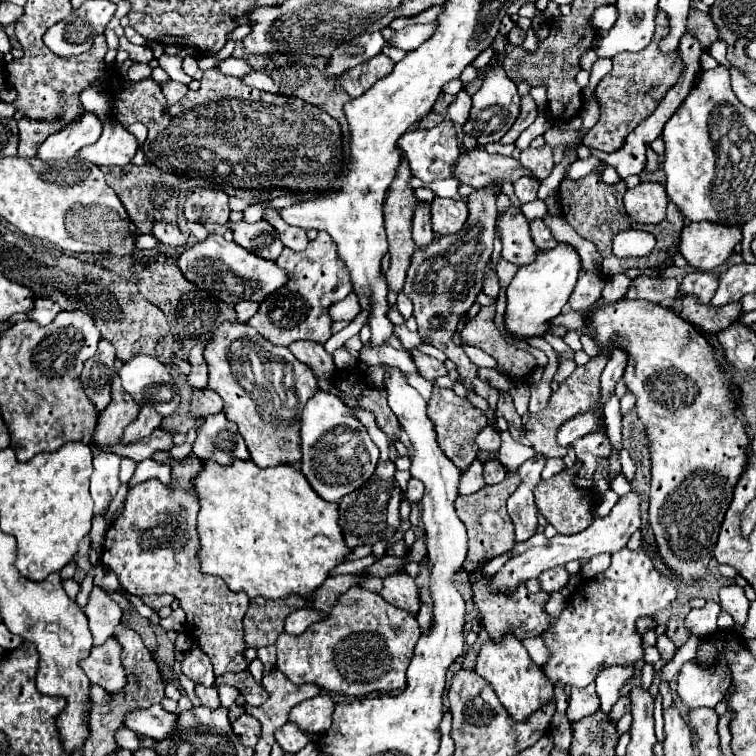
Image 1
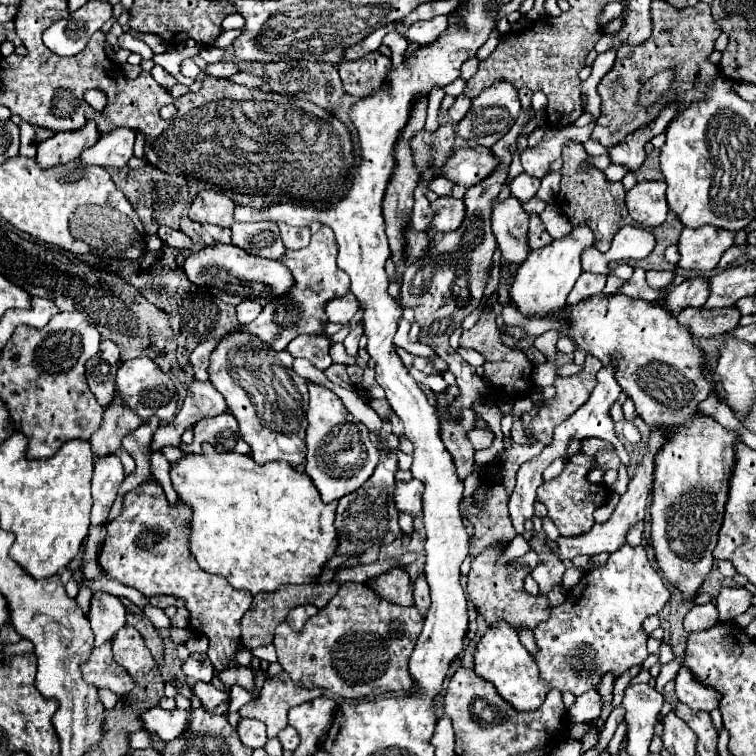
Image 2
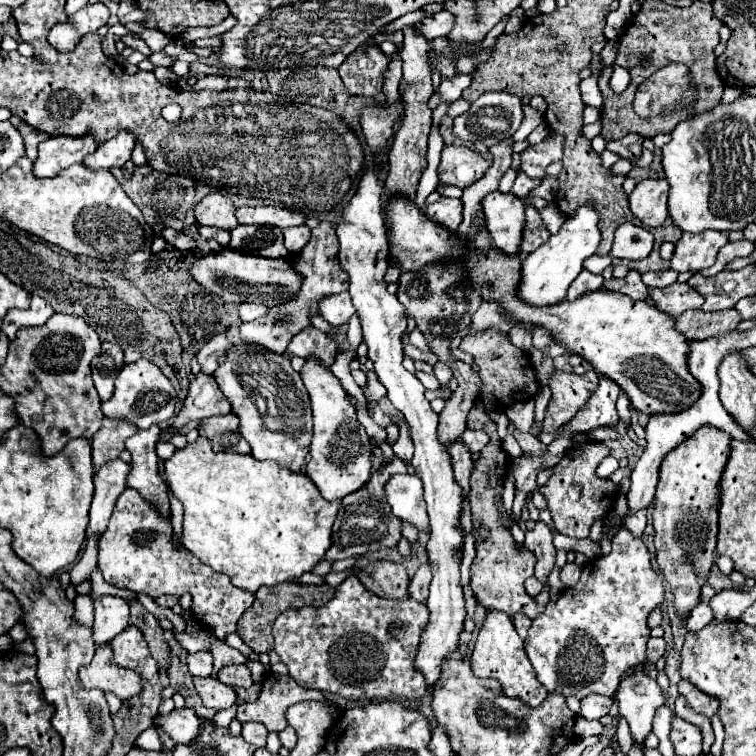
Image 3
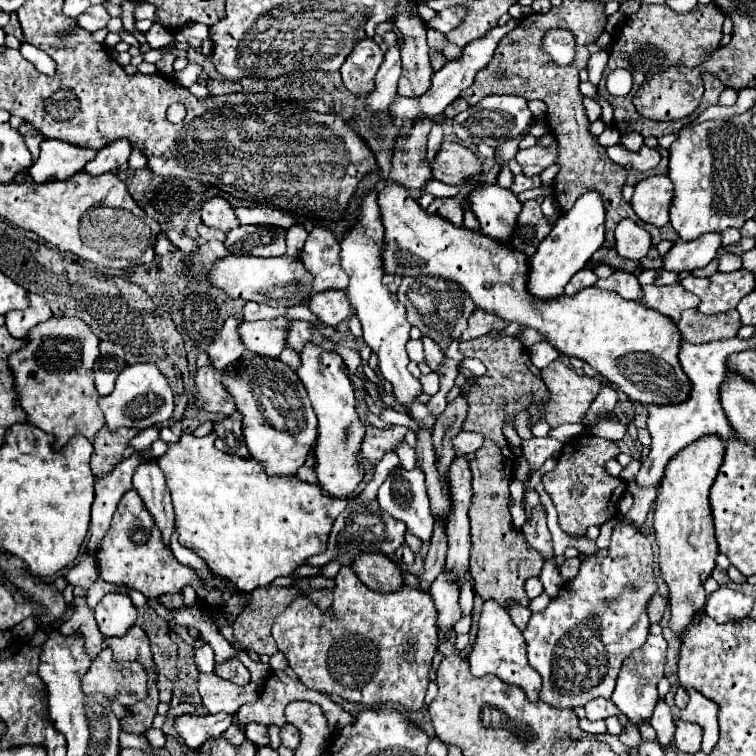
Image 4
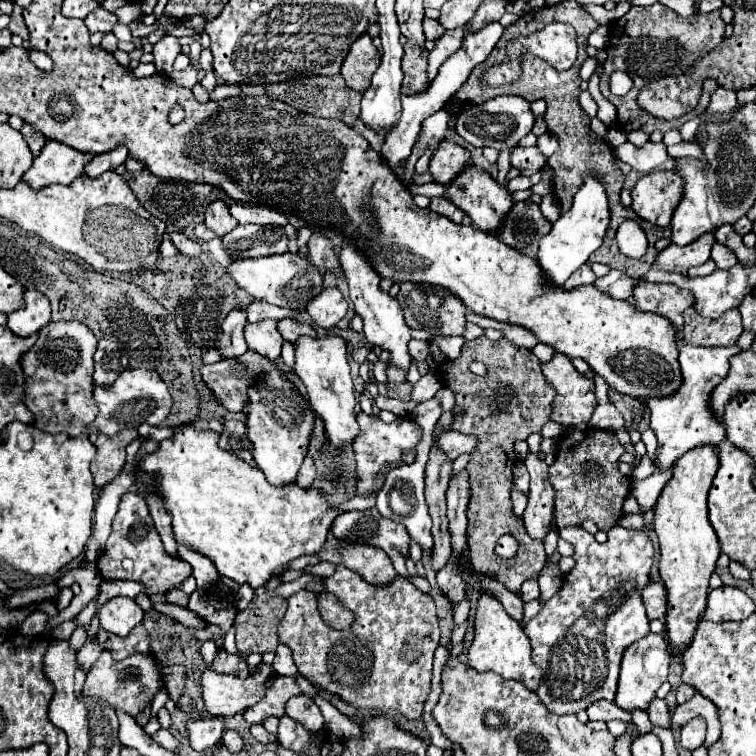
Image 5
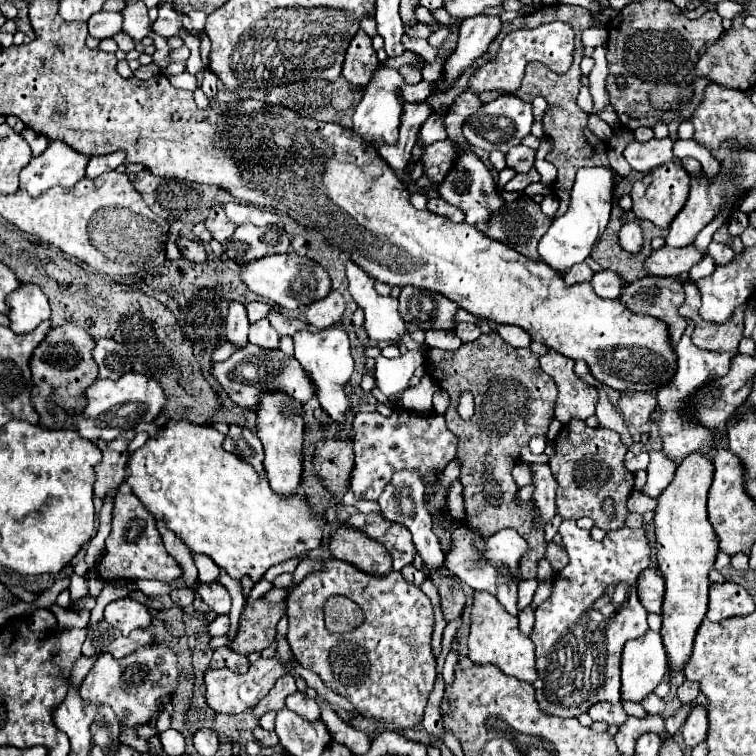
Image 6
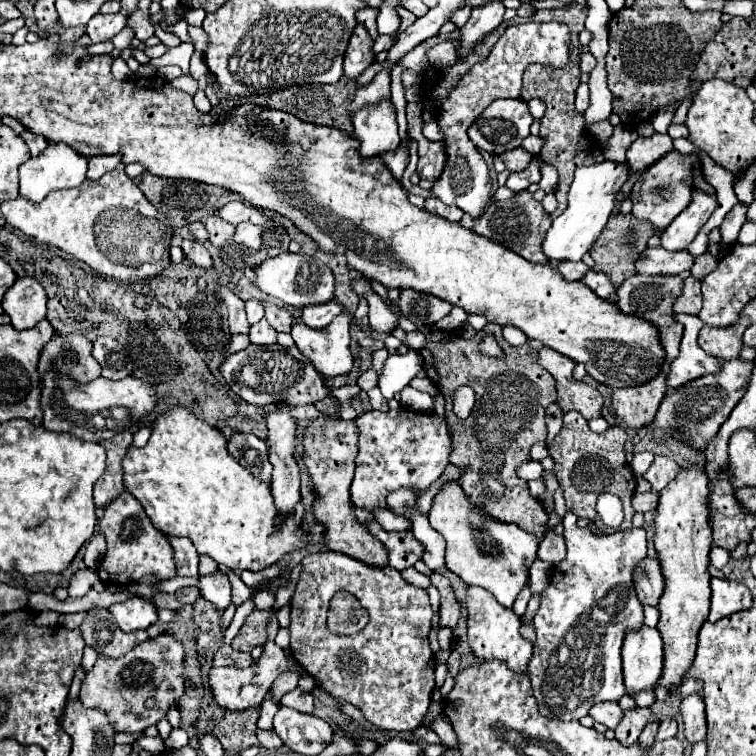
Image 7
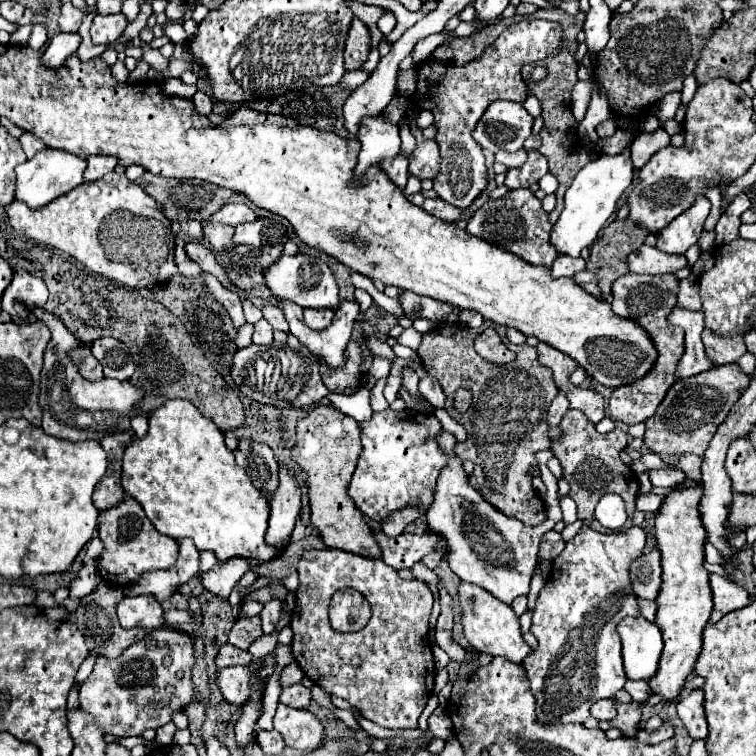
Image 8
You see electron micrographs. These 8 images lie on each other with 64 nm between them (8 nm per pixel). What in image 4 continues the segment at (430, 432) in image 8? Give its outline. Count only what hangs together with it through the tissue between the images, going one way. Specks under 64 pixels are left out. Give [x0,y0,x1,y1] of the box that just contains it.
[360,424,482,466]

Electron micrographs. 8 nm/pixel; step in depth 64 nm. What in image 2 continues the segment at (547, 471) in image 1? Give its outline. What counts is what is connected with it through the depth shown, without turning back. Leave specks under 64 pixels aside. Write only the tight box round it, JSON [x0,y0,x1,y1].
[543,458,566,481]

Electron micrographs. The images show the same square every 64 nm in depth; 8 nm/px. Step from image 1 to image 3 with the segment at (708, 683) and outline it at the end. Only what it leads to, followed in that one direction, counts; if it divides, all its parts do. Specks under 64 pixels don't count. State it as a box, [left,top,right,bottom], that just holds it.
[678,680,718,718]

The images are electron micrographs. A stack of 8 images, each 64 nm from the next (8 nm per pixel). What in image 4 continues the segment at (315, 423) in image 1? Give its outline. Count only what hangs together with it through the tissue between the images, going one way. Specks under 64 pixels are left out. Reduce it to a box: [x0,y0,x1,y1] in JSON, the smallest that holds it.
[296,342,364,498]

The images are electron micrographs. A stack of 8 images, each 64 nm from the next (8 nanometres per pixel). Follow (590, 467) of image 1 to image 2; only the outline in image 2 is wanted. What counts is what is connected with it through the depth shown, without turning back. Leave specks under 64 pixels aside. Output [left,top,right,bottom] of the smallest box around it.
[580,437,612,456]

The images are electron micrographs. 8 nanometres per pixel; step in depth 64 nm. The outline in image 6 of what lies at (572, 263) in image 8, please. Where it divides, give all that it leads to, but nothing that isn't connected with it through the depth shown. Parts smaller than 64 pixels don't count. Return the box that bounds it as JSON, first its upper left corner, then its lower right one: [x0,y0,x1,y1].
[564,262,592,284]

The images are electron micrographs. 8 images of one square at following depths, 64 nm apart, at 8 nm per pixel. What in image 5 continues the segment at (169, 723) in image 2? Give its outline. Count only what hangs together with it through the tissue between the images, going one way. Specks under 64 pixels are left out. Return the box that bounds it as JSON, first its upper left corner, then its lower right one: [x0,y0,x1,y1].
[188,718,222,752]

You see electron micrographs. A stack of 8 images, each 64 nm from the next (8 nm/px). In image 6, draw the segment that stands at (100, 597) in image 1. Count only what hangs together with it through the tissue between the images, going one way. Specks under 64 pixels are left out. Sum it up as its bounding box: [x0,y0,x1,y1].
[104,598,152,636]

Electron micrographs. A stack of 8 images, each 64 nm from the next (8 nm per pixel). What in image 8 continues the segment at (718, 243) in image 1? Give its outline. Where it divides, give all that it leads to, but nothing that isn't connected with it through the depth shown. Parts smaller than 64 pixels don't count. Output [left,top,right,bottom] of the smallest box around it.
[626,244,686,274]

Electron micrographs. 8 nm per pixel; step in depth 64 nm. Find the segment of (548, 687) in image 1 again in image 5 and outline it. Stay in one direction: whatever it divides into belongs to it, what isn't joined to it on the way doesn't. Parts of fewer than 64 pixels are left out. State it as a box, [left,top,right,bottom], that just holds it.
[468,592,540,690]

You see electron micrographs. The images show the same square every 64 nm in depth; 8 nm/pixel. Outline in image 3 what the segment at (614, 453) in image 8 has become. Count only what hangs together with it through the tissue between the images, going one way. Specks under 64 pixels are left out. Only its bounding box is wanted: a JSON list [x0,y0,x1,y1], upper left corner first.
[540,440,618,538]

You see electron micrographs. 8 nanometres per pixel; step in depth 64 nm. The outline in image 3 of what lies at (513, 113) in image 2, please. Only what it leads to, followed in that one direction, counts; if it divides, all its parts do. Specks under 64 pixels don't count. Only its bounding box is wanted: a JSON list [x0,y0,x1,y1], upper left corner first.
[454,92,524,146]

